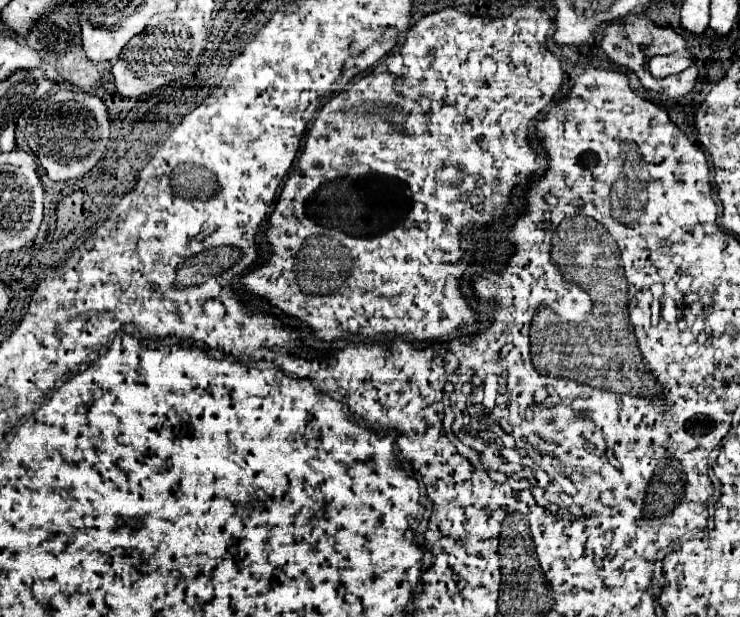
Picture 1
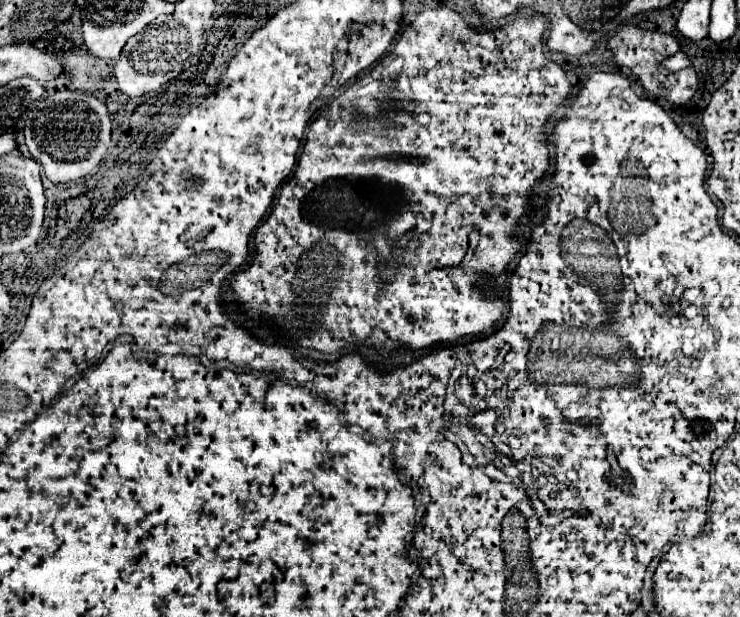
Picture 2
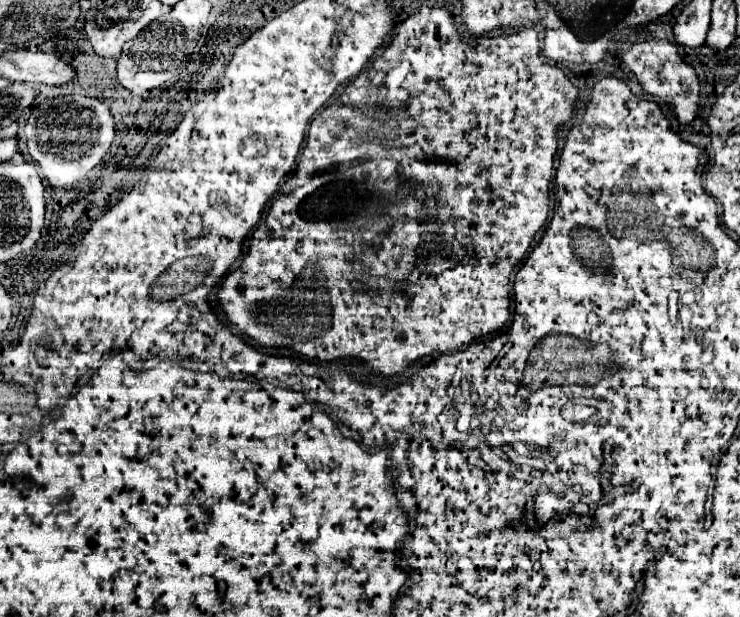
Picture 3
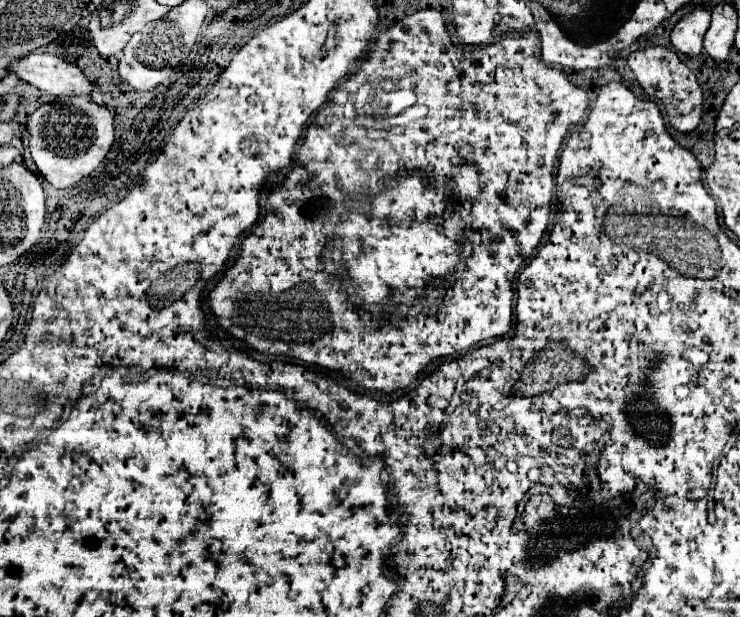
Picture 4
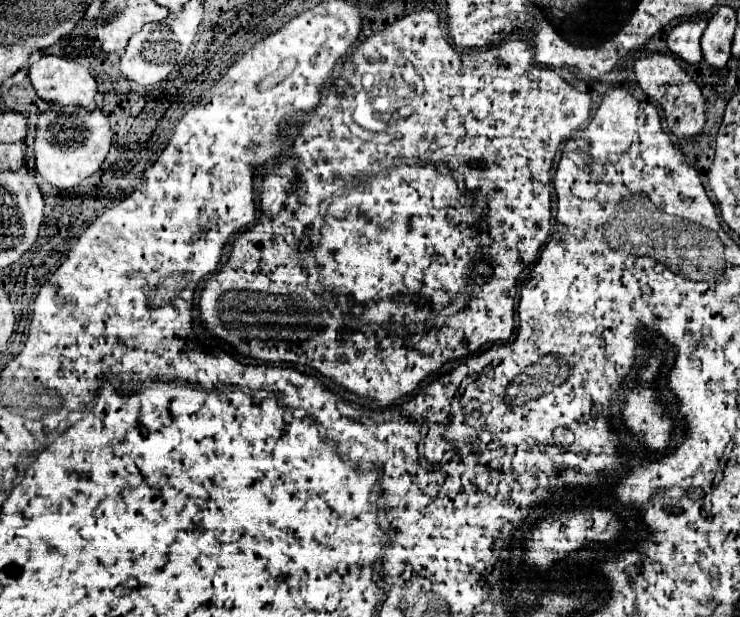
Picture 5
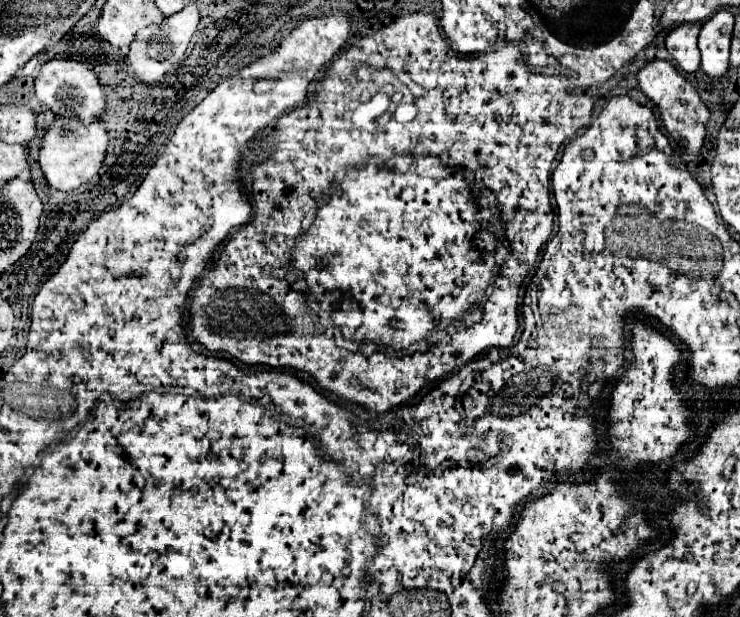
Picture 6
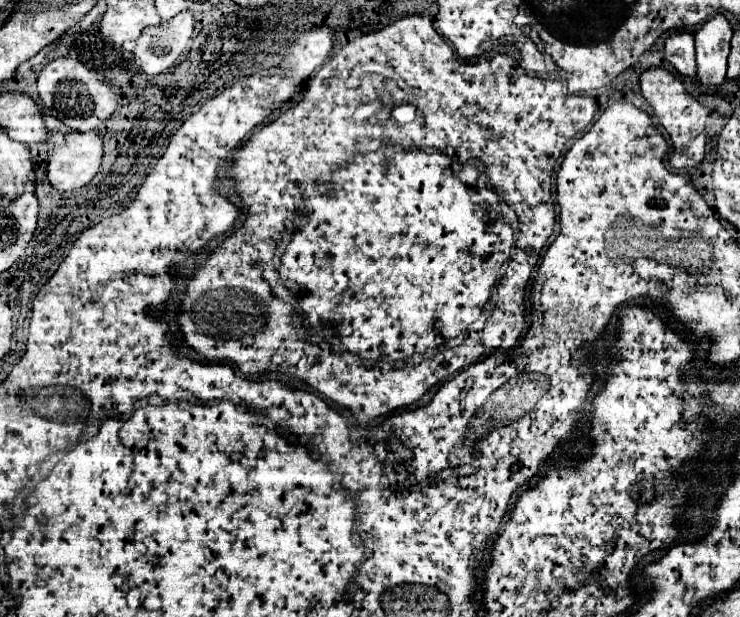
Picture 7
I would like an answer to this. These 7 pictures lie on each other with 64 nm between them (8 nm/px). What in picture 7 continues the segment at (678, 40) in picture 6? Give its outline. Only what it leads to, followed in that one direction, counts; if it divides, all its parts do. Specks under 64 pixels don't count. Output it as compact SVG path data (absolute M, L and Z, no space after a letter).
M672 32L664 48L664 58L686 78L696 76L696 50L692 40L692 32Z

